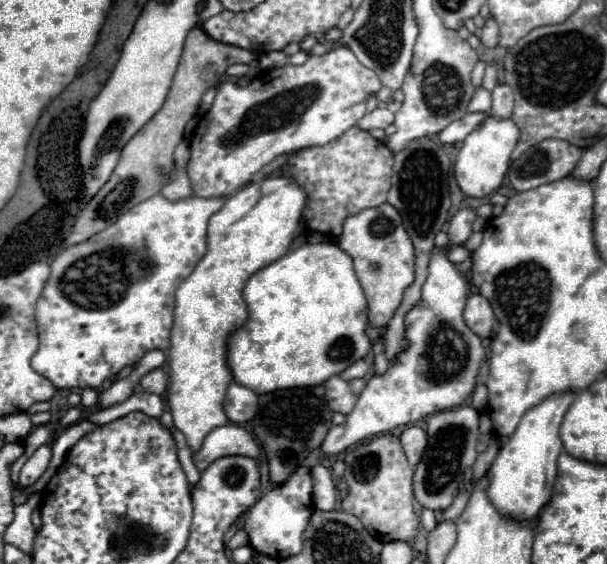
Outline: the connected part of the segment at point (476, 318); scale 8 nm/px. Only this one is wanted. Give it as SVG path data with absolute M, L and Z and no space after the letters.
M471 294L467 298L467 306L463 310L465 324L481 338L489 338L495 322L493 308L489 306L489 300L483 298L481 294Z

